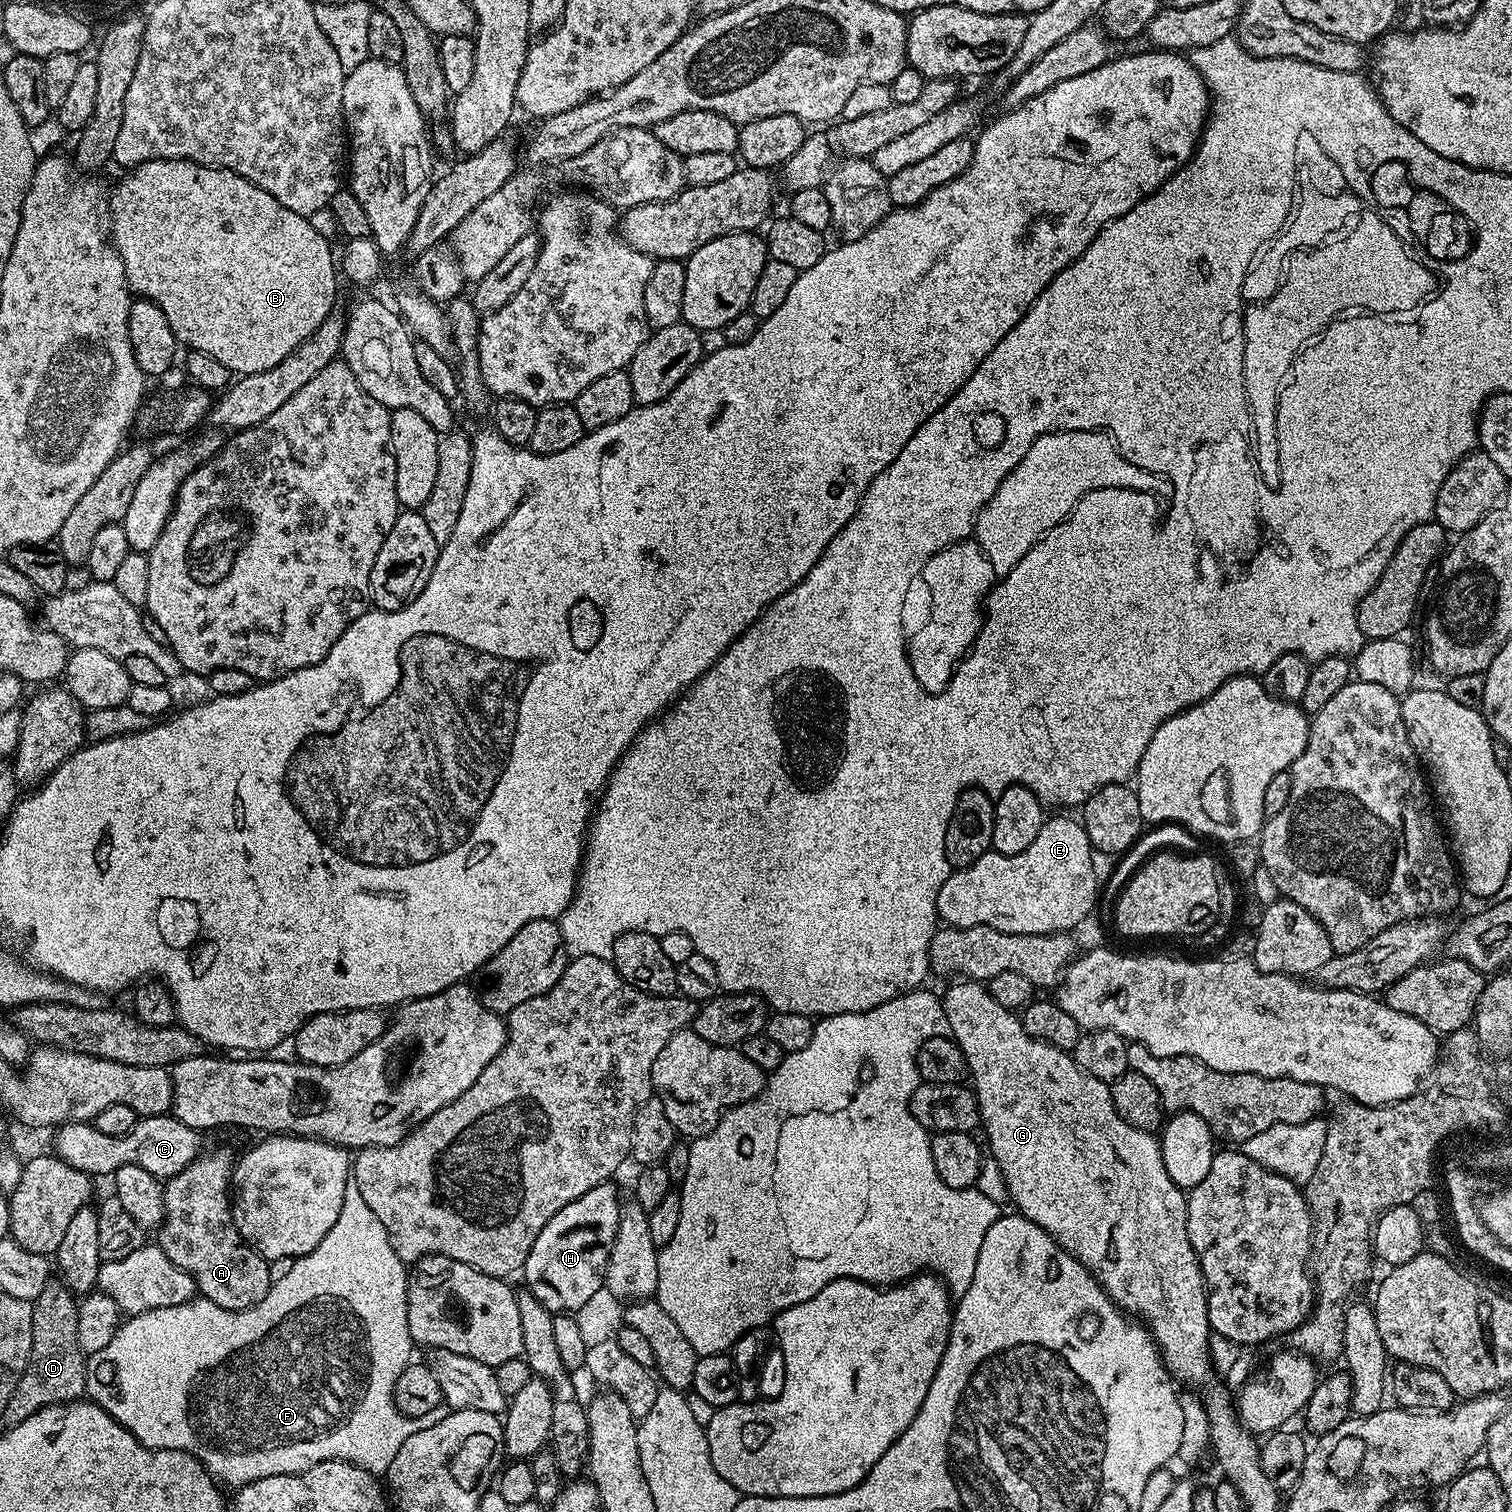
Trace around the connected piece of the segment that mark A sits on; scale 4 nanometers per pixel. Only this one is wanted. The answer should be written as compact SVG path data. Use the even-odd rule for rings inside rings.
M224 1148L201 1151L178 1174L164 1184L164 1221L158 1235L158 1247L196 1283L197 1293L226 1310L241 1312L268 1293L272 1284L268 1261L259 1256L238 1234L232 1221L230 1185L234 1156Z

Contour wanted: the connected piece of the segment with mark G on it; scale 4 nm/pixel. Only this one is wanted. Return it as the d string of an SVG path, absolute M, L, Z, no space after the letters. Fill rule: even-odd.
M960 978L949 984L952 985L942 992L942 999L946 1019L950 1022L951 1037L962 1050L968 1063L970 1084L980 1107L980 1123L985 1136L983 1139L986 1141L986 1148L991 1159L999 1164L1011 1203L1016 1203L1015 1211L1030 1222L1042 1226L1054 1237L1061 1248L1067 1250L1074 1258L1078 1258L1078 1262L1082 1262L1084 1269L1098 1281L1100 1287L1108 1293L1109 1298L1116 1303L1121 1312L1135 1314L1143 1321L1152 1339L1155 1340L1156 1347L1160 1349L1160 1357L1164 1359L1164 1365L1181 1385L1184 1383L1184 1386L1192 1390L1201 1390L1200 1388L1206 1387L1211 1382L1212 1376L1214 1377L1212 1355L1208 1345L1209 1338L1214 1334L1208 1321L1208 1307L1206 1306L1208 1295L1204 1289L1204 1275L1200 1269L1200 1263L1194 1254L1194 1246L1190 1246L1190 1234L1186 1230L1188 1198L1185 1189L1177 1186L1170 1178L1170 1174L1166 1174L1166 1162L1162 1158L1159 1139L1151 1132L1143 1132L1127 1124L1114 1106L1110 1085L1083 1072L1065 1049L1055 1048L1046 1042L1035 1040L1033 1036L1028 1036L1022 1026L1020 1016L1006 1006L998 1006L998 1002L990 998L987 987L983 983Z

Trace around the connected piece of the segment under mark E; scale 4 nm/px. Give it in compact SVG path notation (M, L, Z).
M1060 815L1064 816L1045 819L1042 830L1038 830L1038 838L1034 838L1022 854L1007 856L989 850L973 865L948 875L946 882L942 882L942 890L938 890L937 917L953 928L990 926L1006 934L1054 934L1076 930L1072 928L1078 927L1091 912L1093 915L1098 904L1096 868L1092 865L1094 849L1083 823L1079 819L1071 820L1068 817L1071 815Z

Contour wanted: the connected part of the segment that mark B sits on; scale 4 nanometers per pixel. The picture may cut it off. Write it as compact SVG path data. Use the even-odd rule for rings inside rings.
M146 160L123 174L125 176L117 182L116 189L106 196L106 220L110 225L110 239L124 263L129 289L137 297L154 302L158 310L166 314L170 330L174 330L177 341L183 347L185 344L185 349L205 352L210 354L210 358L218 358L218 362L222 362L222 366L226 366L233 374L258 374L270 370L270 366L278 366L278 362L282 362L286 354L293 352L303 340L309 340L314 330L318 330L324 319L333 313L332 303L336 300L338 268L334 263L334 256L332 260L329 237L318 234L309 217L294 214L294 210L286 210L286 206L282 206L278 198L266 194L266 190L254 186L254 182L230 170L195 164L193 160Z

